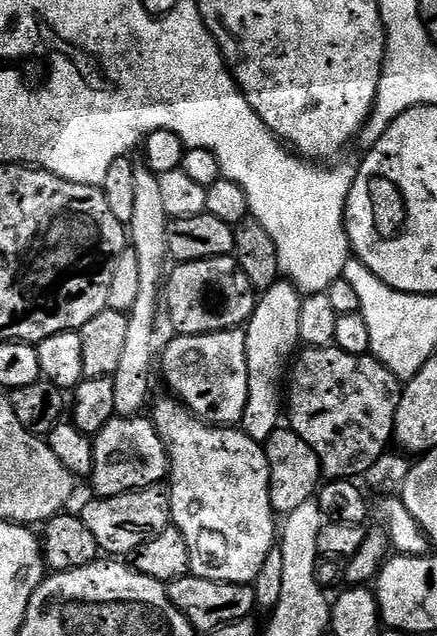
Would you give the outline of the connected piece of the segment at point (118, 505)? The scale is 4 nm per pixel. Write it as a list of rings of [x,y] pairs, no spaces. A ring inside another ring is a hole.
[[[164,484],[92,500],[79,510],[79,516],[95,537],[98,550],[105,555],[132,555],[143,543],[155,539],[155,535],[163,535],[171,523],[169,490]]]

